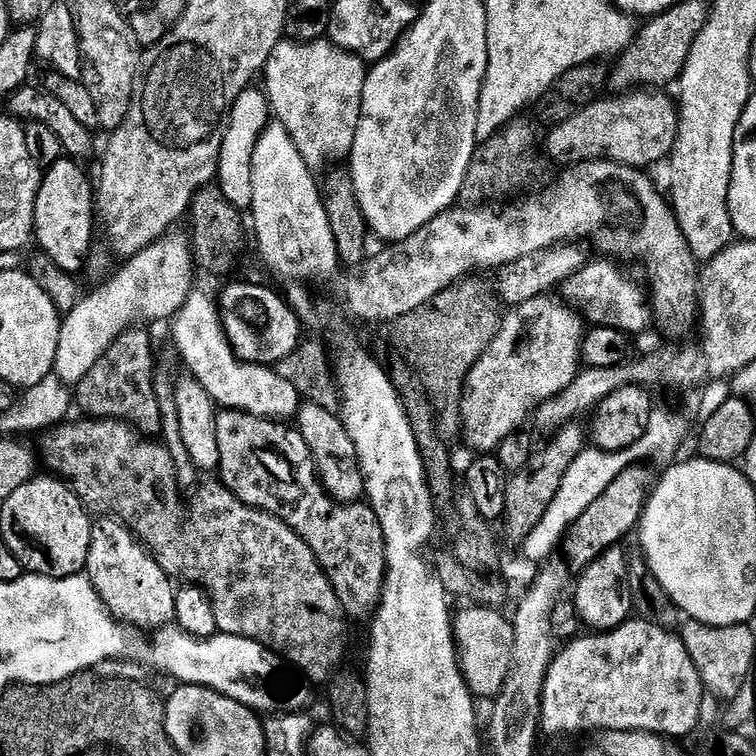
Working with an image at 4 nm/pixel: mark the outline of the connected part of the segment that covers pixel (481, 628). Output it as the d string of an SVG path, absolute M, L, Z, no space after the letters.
M468 606L455 613L452 633L456 639L456 655L460 662L460 673L468 683L473 697L495 698L502 691L504 680L511 666L513 621L504 617L492 606Z

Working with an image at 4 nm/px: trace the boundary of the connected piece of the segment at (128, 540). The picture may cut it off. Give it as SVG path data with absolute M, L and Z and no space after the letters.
M111 514L101 515L92 525L92 541L86 575L98 590L104 604L107 605L113 616L119 618L125 625L141 626L168 626L177 619L176 597L177 589L172 589L173 577L160 565L157 557L144 544L138 542L135 532L124 521Z

